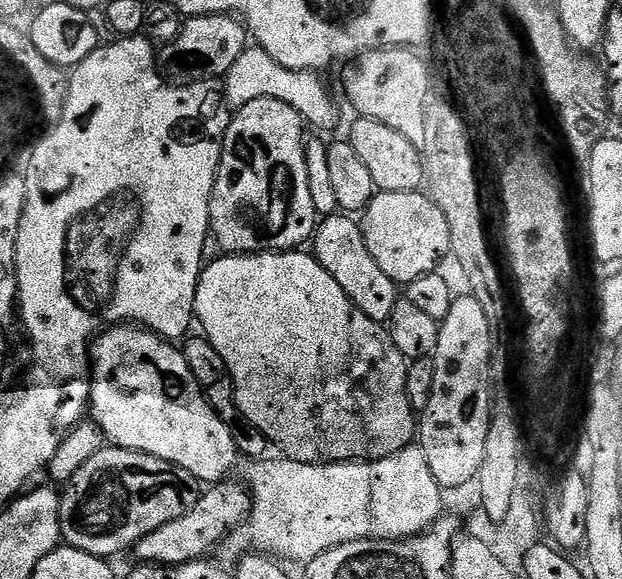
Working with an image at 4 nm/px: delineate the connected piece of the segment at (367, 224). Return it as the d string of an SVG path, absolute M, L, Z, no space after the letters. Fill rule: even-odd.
M377 192L363 211L359 225L367 252L375 264L398 284L419 280L419 276L434 273L441 257L450 253L447 216L425 192Z

